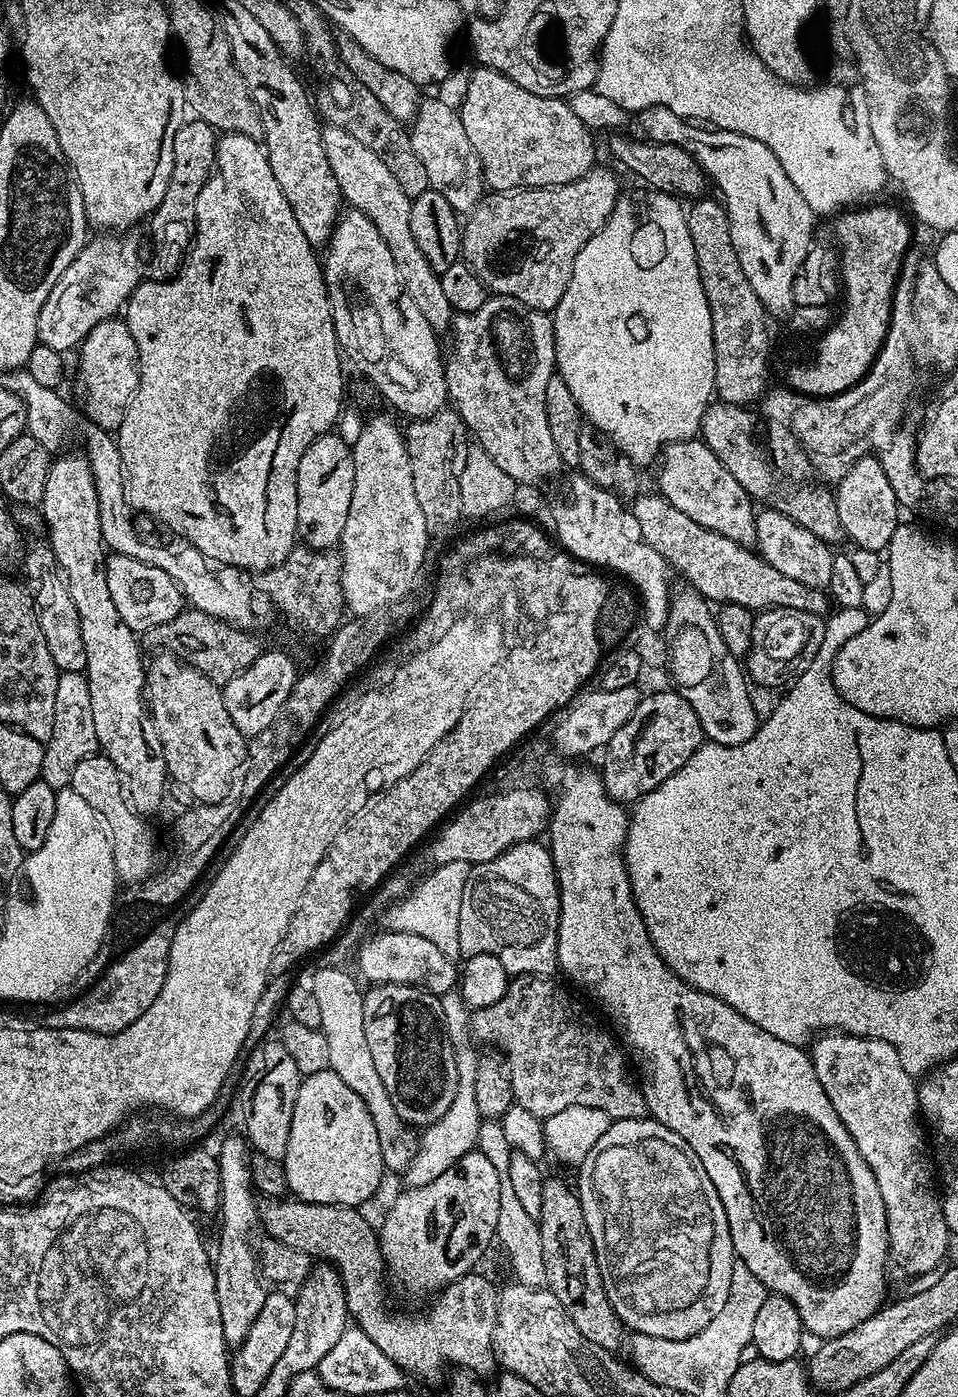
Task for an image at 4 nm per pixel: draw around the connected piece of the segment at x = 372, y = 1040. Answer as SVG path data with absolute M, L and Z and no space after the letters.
M378 984L369 987L364 992L362 1022L366 1026L366 1046L370 1046L370 1058L374 1058L374 1067L378 1070L378 1078L382 1078L382 1086L386 1086L386 1094L390 1094L390 1102L394 1102L394 1110L398 1110L398 1116L410 1126L437 1124L442 1118L442 1114L446 1114L446 1110L450 1110L450 1102L454 1102L454 1094L458 1094L456 1053L452 1041L448 1039L448 1027L444 1024L444 1011L440 1001L441 997L433 996L431 991L414 984Z

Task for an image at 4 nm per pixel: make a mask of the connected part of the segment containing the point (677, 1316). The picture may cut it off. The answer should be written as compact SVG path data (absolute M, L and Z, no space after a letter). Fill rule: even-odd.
M654 1119L614 1120L612 1125L618 1126L620 1132L602 1134L594 1150L590 1150L578 1166L582 1214L586 1214L586 1230L590 1230L594 1242L604 1289L610 1298L610 1306L614 1306L618 1318L632 1332L650 1334L654 1338L685 1340L698 1334L698 1330L703 1330L713 1320L714 1314L722 1310L726 1294L730 1294L734 1253L722 1198L718 1198L710 1174L704 1172L702 1183L710 1206L714 1208L714 1220L664 1220L664 1178L636 1188L612 1188L618 1170L626 1172L630 1162L636 1162L636 1172L646 1170L644 1162L654 1162L648 1166L654 1166L654 1172L662 1172L664 1176L664 1160L696 1160L678 1134L670 1134L670 1140L664 1138L668 1136L668 1128ZM640 1128L642 1138L634 1138L638 1136L634 1130ZM646 1128L652 1130L648 1134L654 1136L648 1136L644 1132ZM616 1136L618 1144L632 1156L616 1156L618 1144L610 1146L614 1156L604 1156L608 1154L608 1142L614 1142Z

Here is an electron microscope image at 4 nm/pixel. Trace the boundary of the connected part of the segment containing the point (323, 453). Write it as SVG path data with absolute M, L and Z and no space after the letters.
M338 434L319 436L302 454L302 462L298 462L298 526L299 539L307 547L316 552L327 552L335 549L342 538L342 530L346 530L346 514L350 514L350 498L354 494L354 458L352 445Z

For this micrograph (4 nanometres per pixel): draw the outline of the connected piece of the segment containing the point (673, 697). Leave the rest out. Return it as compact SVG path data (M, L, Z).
M674 690L652 692L643 697L640 705L630 714L630 722L604 745L604 768L599 769L608 797L621 806L631 806L650 790L662 786L694 755L706 737L694 714L694 706Z

